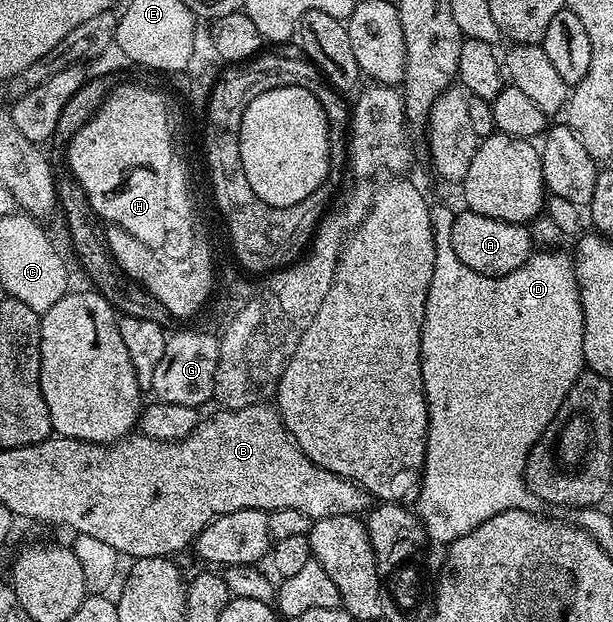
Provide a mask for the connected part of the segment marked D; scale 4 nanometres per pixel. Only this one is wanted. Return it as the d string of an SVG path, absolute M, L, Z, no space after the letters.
M434 202L429 209L435 237L435 269L431 269L431 285L427 293L427 305L421 326L421 376L423 377L425 400L429 406L429 432L425 438L427 449L421 474L421 488L415 504L415 514L424 525L426 536L442 545L451 544L459 537L467 537L467 533L479 529L483 521L491 521L491 517L499 513L511 509L525 509L534 502L534 497L529 492L529 486L525 480L525 462L533 446L542 442L541 434L552 425L553 418L561 411L561 406L566 406L569 391L586 366L583 353L583 305L577 284L574 256L564 255L559 251L560 249L541 249L530 255L529 260L523 265L519 265L515 273L507 273L498 279L483 277L475 273L475 269L467 269L467 265L459 261L455 248L451 246L449 230L453 224L454 214L454 208L449 208L445 203Z

